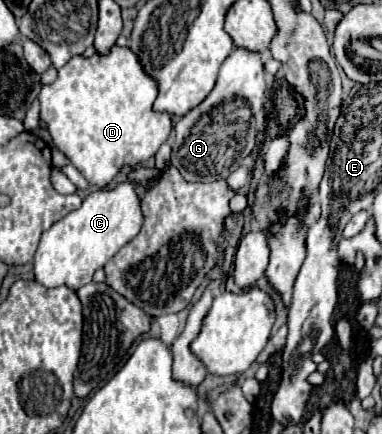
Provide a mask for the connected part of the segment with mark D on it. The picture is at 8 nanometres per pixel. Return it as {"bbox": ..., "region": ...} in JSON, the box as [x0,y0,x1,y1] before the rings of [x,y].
{"bbox":[38,46,172,188],"region":[[[114,46],[104,58],[98,54],[92,58],[70,58],[68,64],[58,70],[58,78],[52,84],[42,86],[38,98],[42,106],[40,116],[44,122],[48,122],[52,146],[60,150],[70,160],[70,164],[74,164],[80,174],[98,188],[106,188],[122,166],[134,168],[152,158],[172,130],[170,114],[158,114],[152,110],[152,102],[156,100],[156,82],[144,74],[132,50],[120,46]]]}

